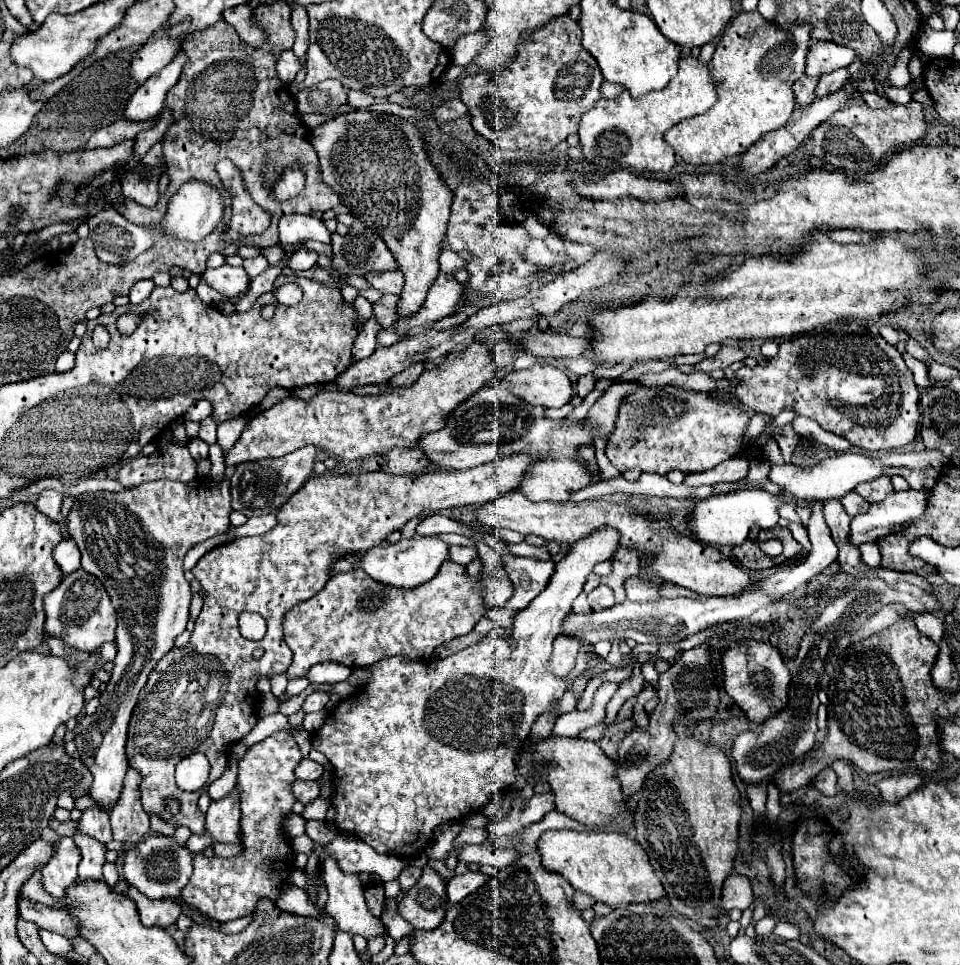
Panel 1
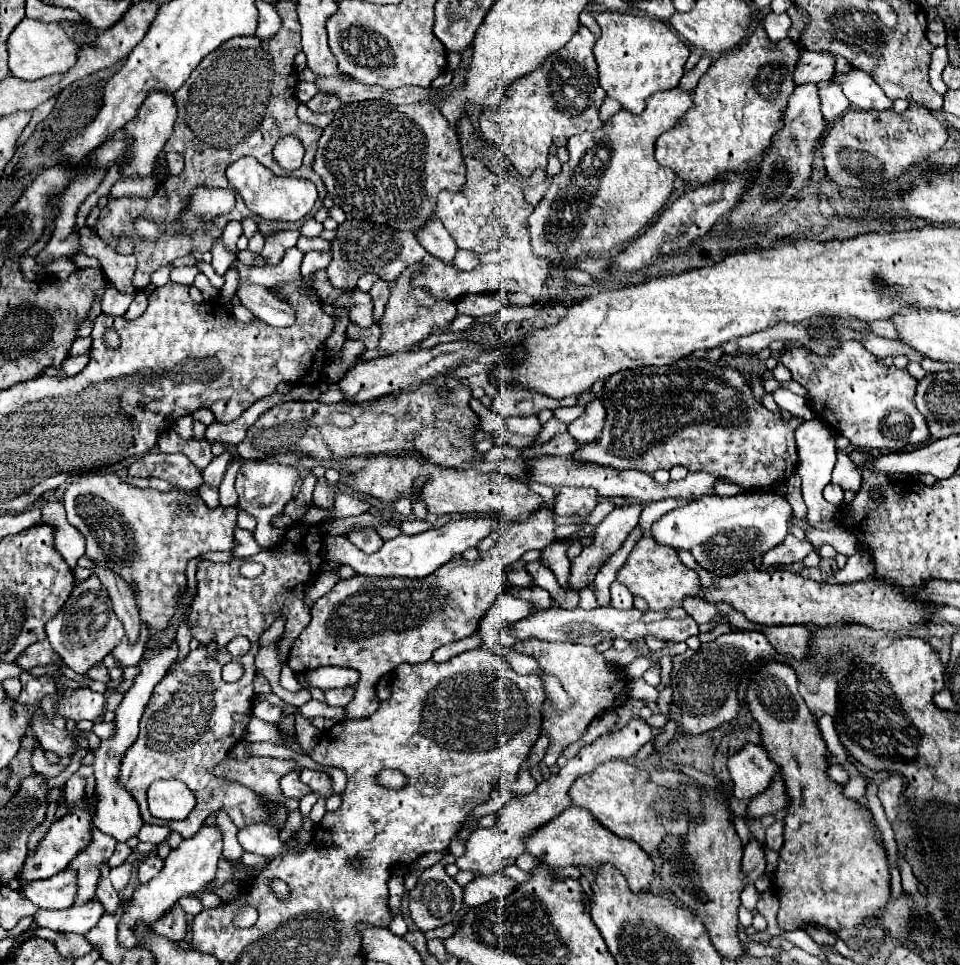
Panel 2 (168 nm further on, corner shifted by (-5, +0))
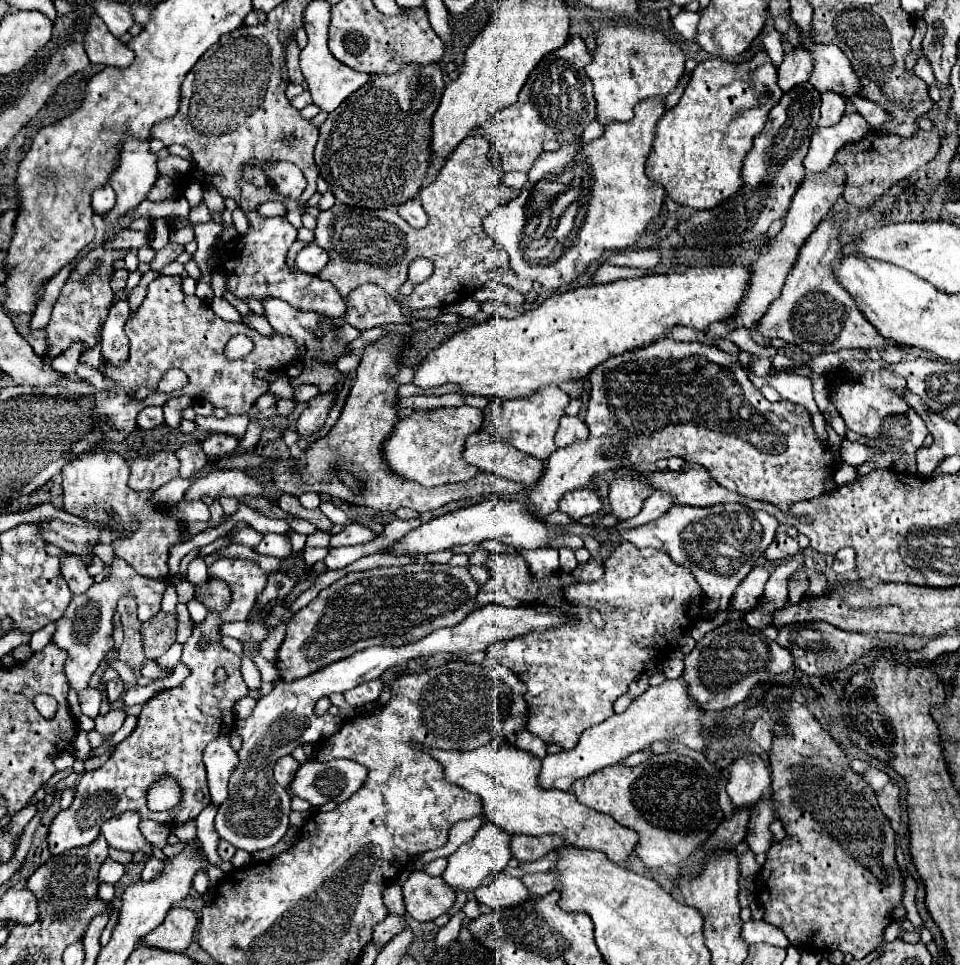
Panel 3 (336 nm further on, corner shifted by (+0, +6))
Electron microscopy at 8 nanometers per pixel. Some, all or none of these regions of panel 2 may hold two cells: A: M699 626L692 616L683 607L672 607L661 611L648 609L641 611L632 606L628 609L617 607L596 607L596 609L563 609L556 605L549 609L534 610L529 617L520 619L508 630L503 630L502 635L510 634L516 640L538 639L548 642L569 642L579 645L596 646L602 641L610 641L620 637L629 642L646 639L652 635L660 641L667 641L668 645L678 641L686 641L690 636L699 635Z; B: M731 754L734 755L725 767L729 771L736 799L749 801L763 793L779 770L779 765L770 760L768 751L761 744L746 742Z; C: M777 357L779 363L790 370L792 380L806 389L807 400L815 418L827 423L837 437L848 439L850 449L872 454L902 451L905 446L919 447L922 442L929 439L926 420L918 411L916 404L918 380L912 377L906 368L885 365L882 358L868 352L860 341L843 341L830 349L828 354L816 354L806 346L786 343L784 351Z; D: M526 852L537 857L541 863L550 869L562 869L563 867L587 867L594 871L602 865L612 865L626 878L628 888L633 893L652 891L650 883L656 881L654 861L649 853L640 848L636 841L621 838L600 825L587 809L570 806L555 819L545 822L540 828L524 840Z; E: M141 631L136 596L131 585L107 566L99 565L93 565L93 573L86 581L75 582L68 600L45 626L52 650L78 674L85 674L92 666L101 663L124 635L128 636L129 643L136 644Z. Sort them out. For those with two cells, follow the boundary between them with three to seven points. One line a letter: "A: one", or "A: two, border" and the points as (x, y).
A: one
B: one
C: one
D: one
E: two, border (93, 573), (107, 591), (113, 612), (124, 629), (125, 634)

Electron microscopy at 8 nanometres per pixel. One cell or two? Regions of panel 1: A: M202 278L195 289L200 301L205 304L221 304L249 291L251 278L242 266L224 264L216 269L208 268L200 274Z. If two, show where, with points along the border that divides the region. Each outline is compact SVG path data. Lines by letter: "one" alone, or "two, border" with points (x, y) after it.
A: two, border (201, 279), (221, 295), (230, 299)

